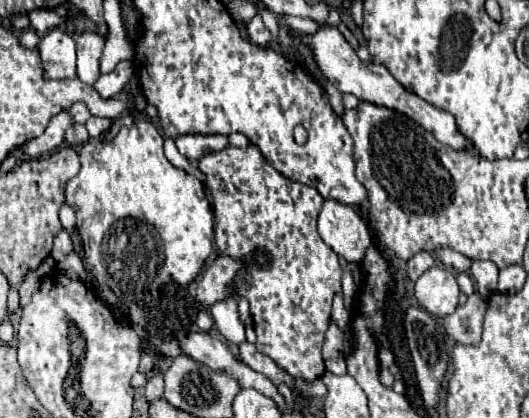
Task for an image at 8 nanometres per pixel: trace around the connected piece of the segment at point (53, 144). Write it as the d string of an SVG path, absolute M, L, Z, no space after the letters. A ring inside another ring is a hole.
M61 111L59 115L55 115L49 121L49 125L47 125L47 129L45 129L45 133L41 137L31 139L21 147L23 153L29 155L29 157L41 157L45 153L51 153L51 151L59 149L63 145L63 141L65 141L65 131L71 125L73 125L73 117L67 111Z

